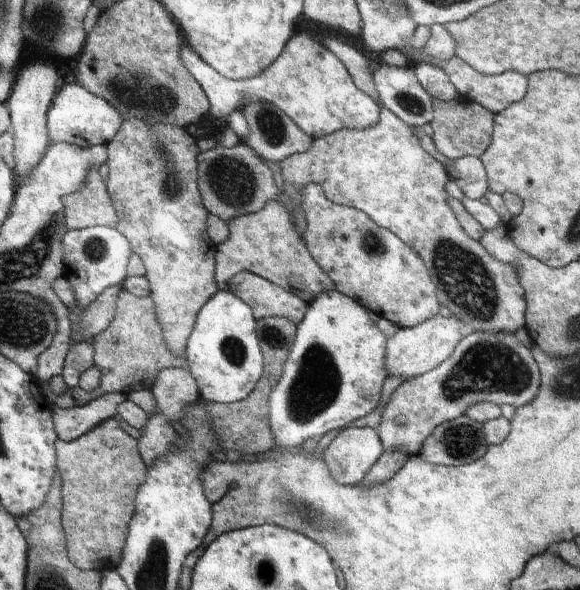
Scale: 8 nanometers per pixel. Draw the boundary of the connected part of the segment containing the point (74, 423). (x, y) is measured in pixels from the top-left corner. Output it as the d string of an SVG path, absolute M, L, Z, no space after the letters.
M116 392L102 394L83 406L61 408L51 405L55 432L65 442L78 439L105 419L118 416L119 405L126 400L126 395Z

